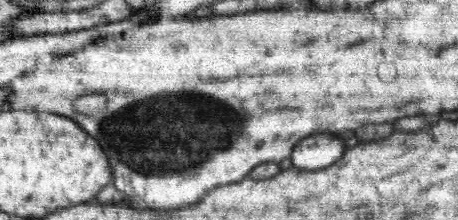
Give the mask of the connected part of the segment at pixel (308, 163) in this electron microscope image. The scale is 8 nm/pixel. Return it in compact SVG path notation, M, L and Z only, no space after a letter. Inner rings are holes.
M308 136L305 140L299 140L292 148L292 166L305 170L327 168L343 156L345 146L343 140L333 136Z

